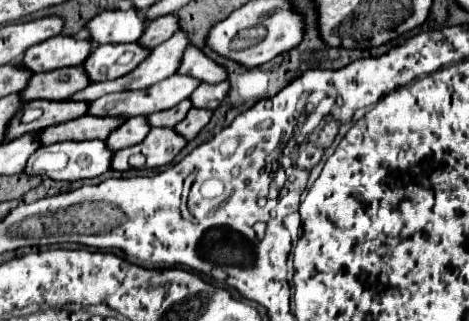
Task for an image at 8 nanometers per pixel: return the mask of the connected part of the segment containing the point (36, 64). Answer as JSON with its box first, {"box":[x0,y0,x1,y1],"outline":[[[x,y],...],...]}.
{"box":[21,35,93,73],"outline":[[[57,35],[29,47],[21,63],[33,73],[53,71],[59,67],[85,63],[91,51],[93,51],[91,39],[75,39],[73,35]]]}

